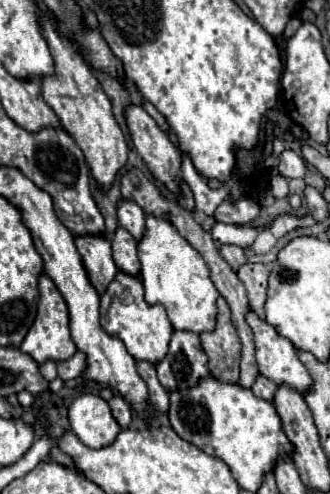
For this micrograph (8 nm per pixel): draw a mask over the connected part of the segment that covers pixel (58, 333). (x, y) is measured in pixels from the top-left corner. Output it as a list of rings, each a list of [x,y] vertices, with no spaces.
[[[48,275],[40,277],[40,303],[38,303],[38,315],[34,325],[30,327],[28,335],[24,337],[20,351],[30,355],[38,365],[46,363],[46,361],[64,361],[70,359],[76,353],[76,347],[70,339],[70,329],[68,329],[68,307],[64,297],[60,295],[60,291],[56,289],[56,285],[52,283],[52,279]]]

